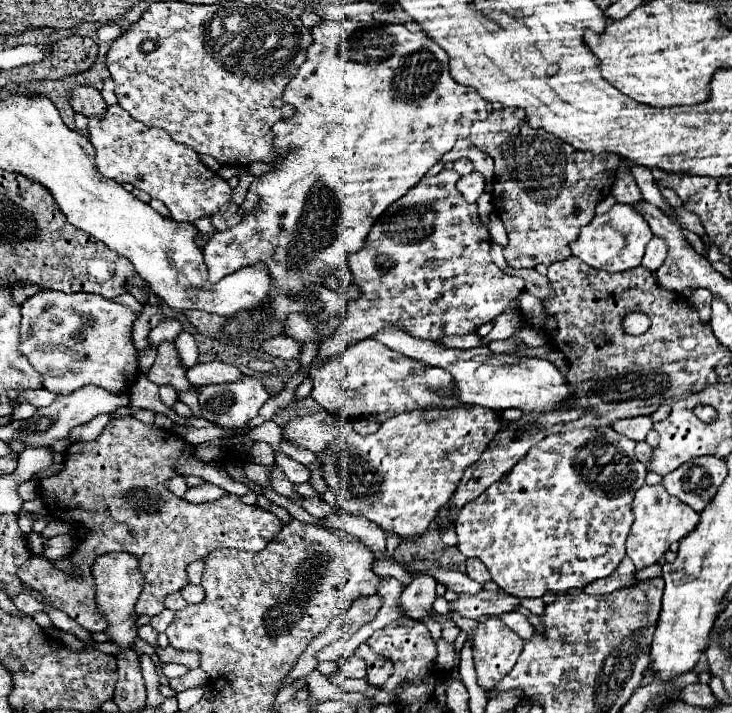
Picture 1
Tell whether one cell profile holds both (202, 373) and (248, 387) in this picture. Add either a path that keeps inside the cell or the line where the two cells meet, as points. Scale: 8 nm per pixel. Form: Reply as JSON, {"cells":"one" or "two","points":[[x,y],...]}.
{"cells":"two","points":[[199,387],[212,386],[213,384],[228,384],[231,382],[238,382],[239,380],[242,380],[244,376]]}

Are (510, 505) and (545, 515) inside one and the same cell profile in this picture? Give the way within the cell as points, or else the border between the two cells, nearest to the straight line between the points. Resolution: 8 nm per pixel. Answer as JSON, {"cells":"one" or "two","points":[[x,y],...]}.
{"cells":"one","points":[[531,495]]}

